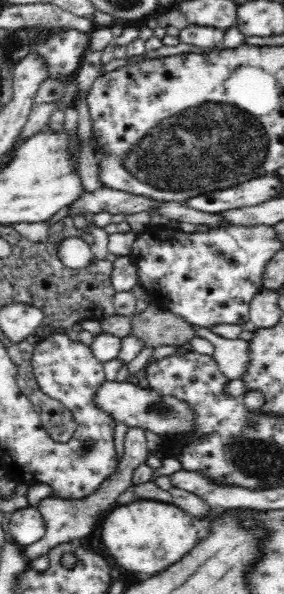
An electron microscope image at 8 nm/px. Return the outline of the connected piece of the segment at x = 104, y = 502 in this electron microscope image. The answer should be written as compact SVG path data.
M131 427L125 435L125 457L118 463L115 473L111 473L111 476L107 477L107 479L101 483L102 485L97 489L97 492L81 500L65 500L51 496L39 501L36 506L33 506L39 510L39 513L45 520L46 534L43 536L43 539L23 547L23 553L21 554L24 555L26 562L32 563L56 545L73 542L81 538L89 540L95 525L101 522L103 516L117 506L119 497L121 497L129 487L132 487L131 475L133 475L133 471L135 471L137 467L144 464L148 453L151 452L147 448L144 430Z

